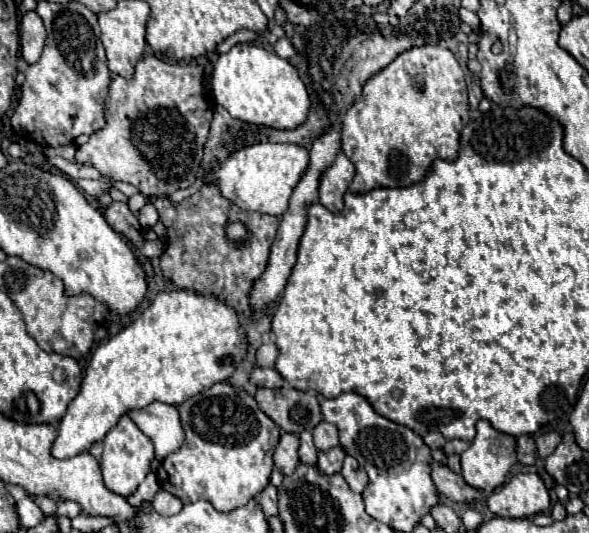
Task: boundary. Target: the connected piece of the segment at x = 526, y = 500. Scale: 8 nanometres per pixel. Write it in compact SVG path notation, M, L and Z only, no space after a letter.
M519 473L487 499L487 507L497 517L533 517L551 509L549 491L537 473Z

